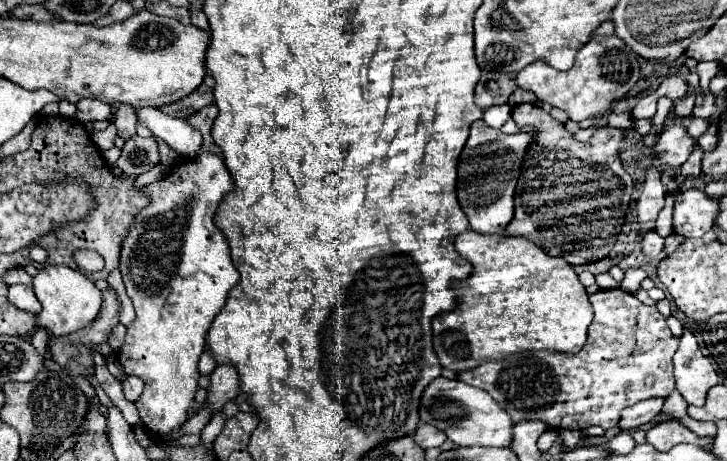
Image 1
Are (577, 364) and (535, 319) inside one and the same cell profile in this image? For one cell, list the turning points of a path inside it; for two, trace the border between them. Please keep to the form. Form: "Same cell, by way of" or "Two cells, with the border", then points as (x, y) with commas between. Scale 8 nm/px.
Two cells, with the border (513, 354), (527, 354), (529, 352), (546, 350), (555, 351), (555, 354), (577, 355), (586, 344), (588, 327), (590, 327), (592, 322)

